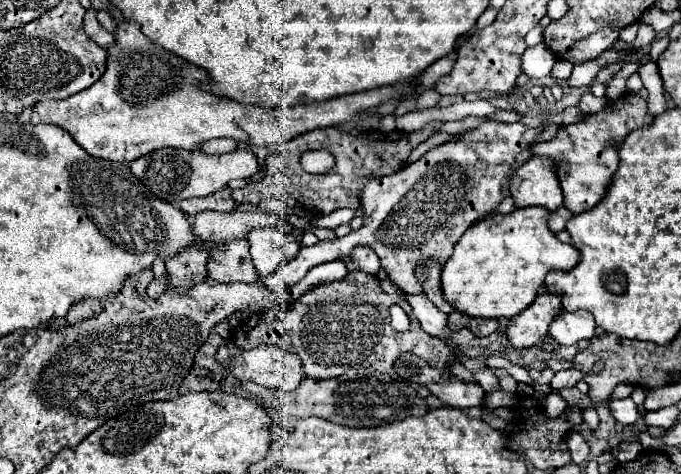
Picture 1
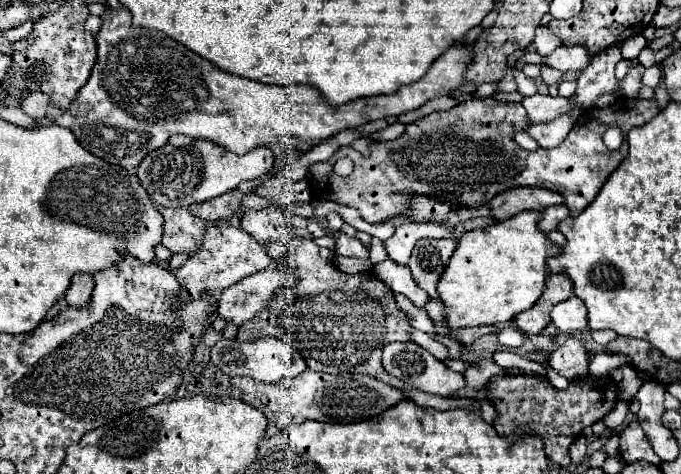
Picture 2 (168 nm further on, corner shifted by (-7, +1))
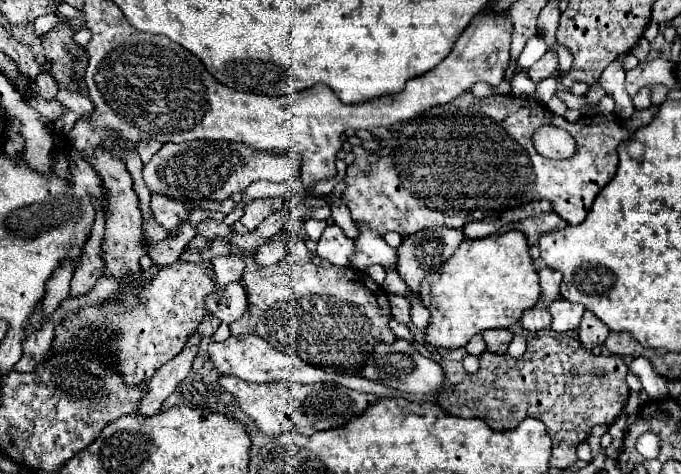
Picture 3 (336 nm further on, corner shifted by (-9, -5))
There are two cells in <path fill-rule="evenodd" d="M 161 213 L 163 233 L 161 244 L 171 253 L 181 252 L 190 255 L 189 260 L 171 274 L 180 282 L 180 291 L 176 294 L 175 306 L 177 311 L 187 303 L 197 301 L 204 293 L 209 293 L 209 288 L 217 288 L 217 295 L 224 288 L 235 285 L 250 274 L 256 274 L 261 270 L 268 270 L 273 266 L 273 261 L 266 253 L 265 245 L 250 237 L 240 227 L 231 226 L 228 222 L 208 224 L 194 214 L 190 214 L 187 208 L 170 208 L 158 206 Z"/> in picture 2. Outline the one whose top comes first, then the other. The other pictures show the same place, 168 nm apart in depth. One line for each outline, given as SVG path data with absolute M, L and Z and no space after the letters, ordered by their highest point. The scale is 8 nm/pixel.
M158 205L156 207L162 216L161 244L171 253L184 252L195 255L201 247L205 229L209 224L194 214L190 214L187 208Z
M228 222L209 224L197 253L190 255L189 260L176 270L171 270L171 274L180 282L180 291L176 294L176 309L179 311L187 303L197 301L201 295L210 292L209 288L217 288L216 294L219 295L224 288L235 285L241 278L268 270L272 266L273 261L269 253L266 253L265 245L250 237L245 230L231 226Z

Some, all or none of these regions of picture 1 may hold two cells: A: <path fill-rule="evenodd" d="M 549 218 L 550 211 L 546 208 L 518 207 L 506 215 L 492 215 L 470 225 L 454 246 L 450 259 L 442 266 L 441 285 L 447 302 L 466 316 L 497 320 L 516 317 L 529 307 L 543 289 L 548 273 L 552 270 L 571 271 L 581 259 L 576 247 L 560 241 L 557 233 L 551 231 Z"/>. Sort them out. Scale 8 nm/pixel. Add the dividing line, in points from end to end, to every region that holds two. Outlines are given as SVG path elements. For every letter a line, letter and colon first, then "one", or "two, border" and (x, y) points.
A: one

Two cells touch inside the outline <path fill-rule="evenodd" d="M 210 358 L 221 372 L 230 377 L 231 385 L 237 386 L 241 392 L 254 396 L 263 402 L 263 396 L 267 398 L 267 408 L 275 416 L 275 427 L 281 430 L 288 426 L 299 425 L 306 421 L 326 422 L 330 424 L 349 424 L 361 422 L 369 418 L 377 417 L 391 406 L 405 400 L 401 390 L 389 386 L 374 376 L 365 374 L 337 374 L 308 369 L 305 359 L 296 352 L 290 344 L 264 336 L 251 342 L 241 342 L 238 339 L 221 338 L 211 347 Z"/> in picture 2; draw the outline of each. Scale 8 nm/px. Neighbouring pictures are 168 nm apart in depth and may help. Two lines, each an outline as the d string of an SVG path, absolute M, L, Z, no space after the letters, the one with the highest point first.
M264 336L251 342L221 338L211 347L210 358L226 376L242 376L252 380L272 384L287 378L297 378L308 370L305 359L290 344Z
M308 369L297 378L287 378L280 382L266 384L248 377L232 376L231 385L241 392L254 396L263 402L267 398L267 408L275 416L275 427L281 430L288 426L299 425L306 421L326 422L330 424L349 424L377 417L391 406L405 400L401 390L389 386L374 376L365 374L337 374Z

